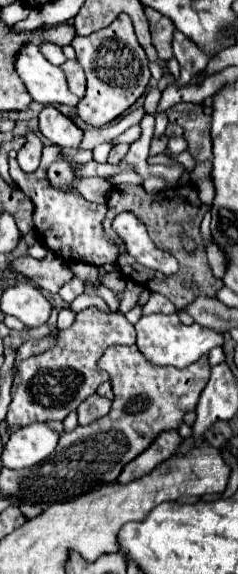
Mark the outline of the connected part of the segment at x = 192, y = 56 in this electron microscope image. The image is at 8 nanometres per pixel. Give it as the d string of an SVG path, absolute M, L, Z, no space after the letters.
M175 31L173 51L175 51L175 59L181 65L181 75L179 75L179 81L175 81L175 85L187 87L191 83L191 79L205 69L205 65L209 63L209 57L181 31Z

